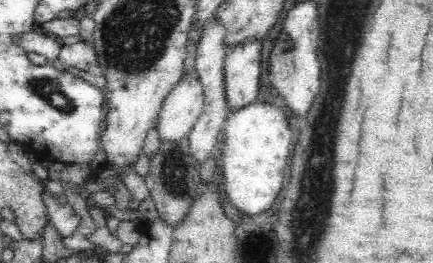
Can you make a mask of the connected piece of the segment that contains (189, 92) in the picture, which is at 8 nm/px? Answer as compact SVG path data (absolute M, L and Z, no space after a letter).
M197 73L192 78L181 79L162 103L157 116L157 123L155 124L155 129L161 142L180 142L187 138L192 132L194 124L200 118L200 114L204 110L205 96L204 89L199 79L196 78L198 78Z

